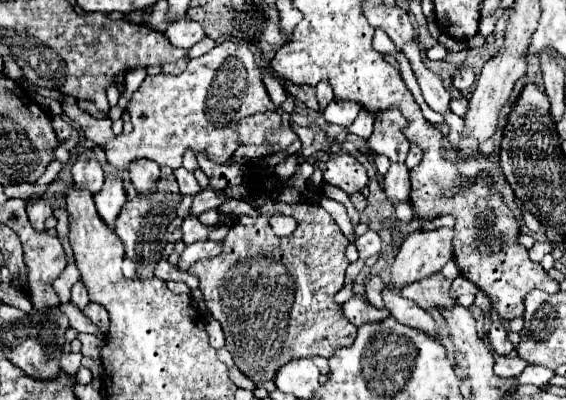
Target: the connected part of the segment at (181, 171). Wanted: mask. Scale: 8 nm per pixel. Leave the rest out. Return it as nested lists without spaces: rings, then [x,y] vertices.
[[[184,166],[176,168],[174,176],[176,176],[176,182],[180,186],[180,194],[196,194],[196,192],[200,192],[200,186],[198,186],[194,174],[190,170],[186,170]]]

